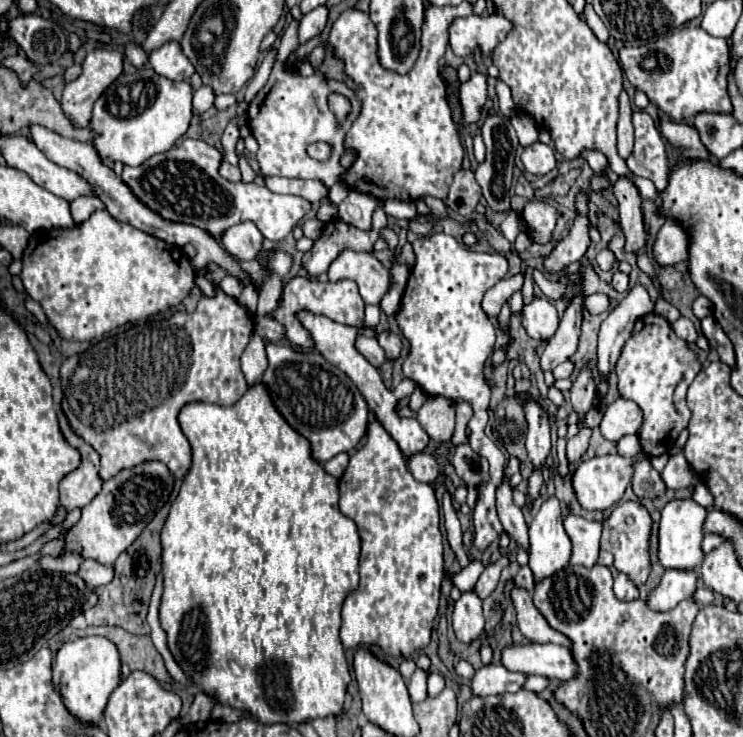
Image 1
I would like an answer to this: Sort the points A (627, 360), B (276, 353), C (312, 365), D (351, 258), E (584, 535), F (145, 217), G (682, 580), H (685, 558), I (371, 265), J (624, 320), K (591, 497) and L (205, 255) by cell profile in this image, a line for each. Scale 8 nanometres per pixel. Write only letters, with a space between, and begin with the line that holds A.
A
B C
D I
E
F L
G
H
J
K

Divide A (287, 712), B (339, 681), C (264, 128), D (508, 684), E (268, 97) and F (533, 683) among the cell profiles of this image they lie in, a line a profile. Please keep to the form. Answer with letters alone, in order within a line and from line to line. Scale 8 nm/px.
A B
C E
D
F

